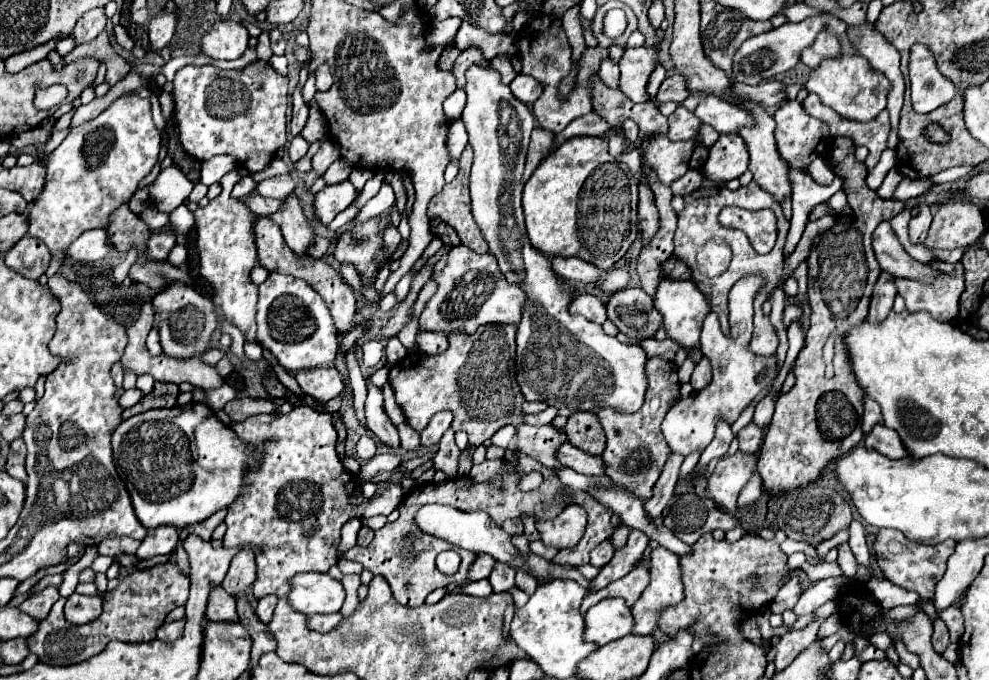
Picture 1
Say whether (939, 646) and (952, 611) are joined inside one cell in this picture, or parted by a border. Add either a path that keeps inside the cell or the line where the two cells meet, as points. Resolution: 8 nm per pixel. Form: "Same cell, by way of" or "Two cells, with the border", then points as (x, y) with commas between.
Two cells, with the border (940, 619), (942, 619), (943, 622), (945, 622), (947, 628), (949, 629), (949, 637), (951, 643)

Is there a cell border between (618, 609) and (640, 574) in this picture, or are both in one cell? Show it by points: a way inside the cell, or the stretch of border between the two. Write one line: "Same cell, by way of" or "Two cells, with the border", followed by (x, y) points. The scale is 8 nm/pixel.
Two cells, with the border (583, 615), (586, 615), (589, 607), (595, 606), (600, 600), (608, 598), (623, 598), (626, 604), (631, 607)

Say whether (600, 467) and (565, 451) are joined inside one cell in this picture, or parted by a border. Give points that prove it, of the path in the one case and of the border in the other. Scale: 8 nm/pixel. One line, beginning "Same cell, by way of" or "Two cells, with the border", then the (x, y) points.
Same cell, by way of (582, 459)

